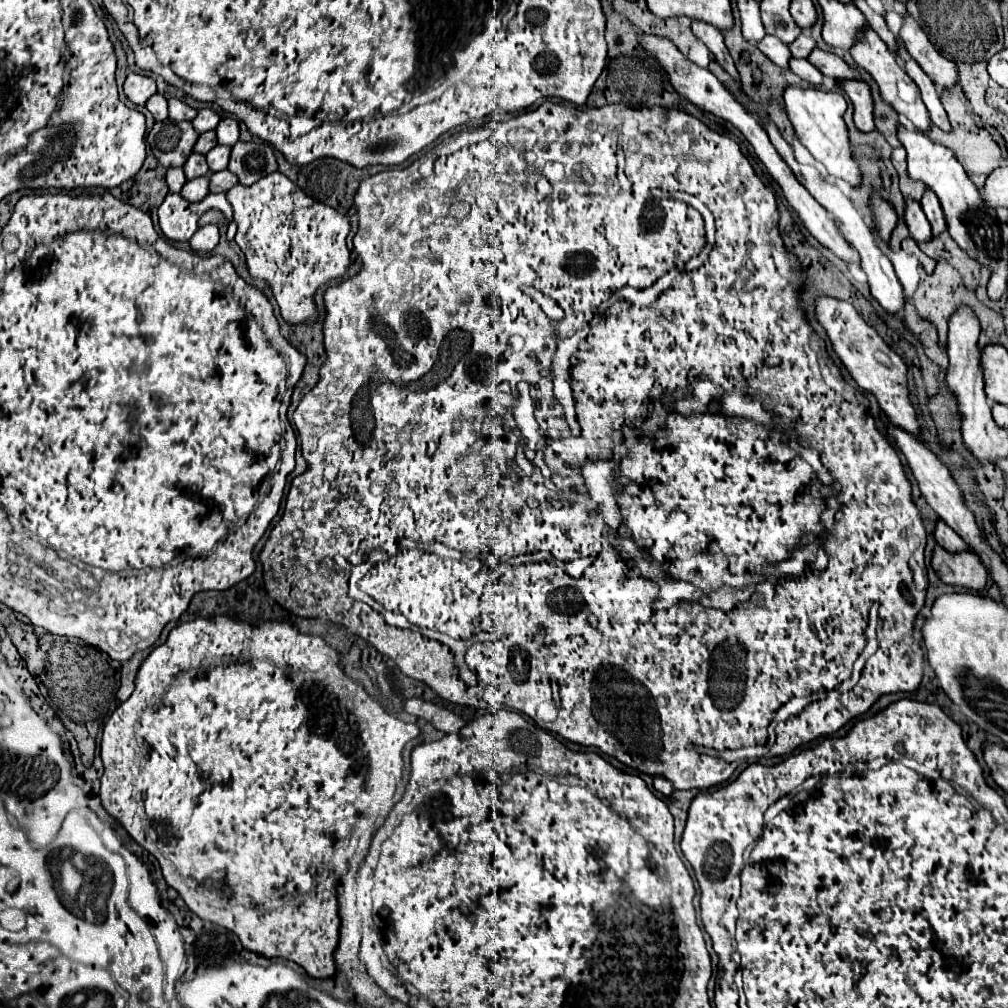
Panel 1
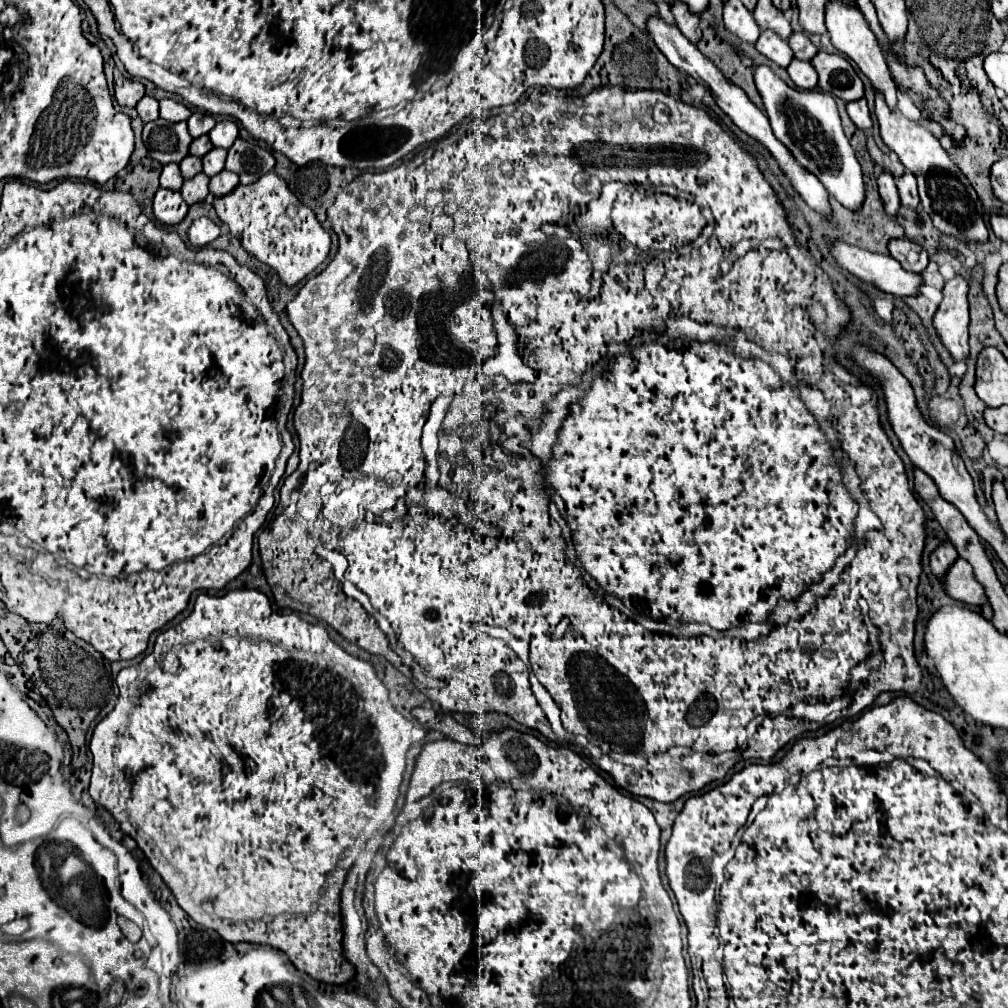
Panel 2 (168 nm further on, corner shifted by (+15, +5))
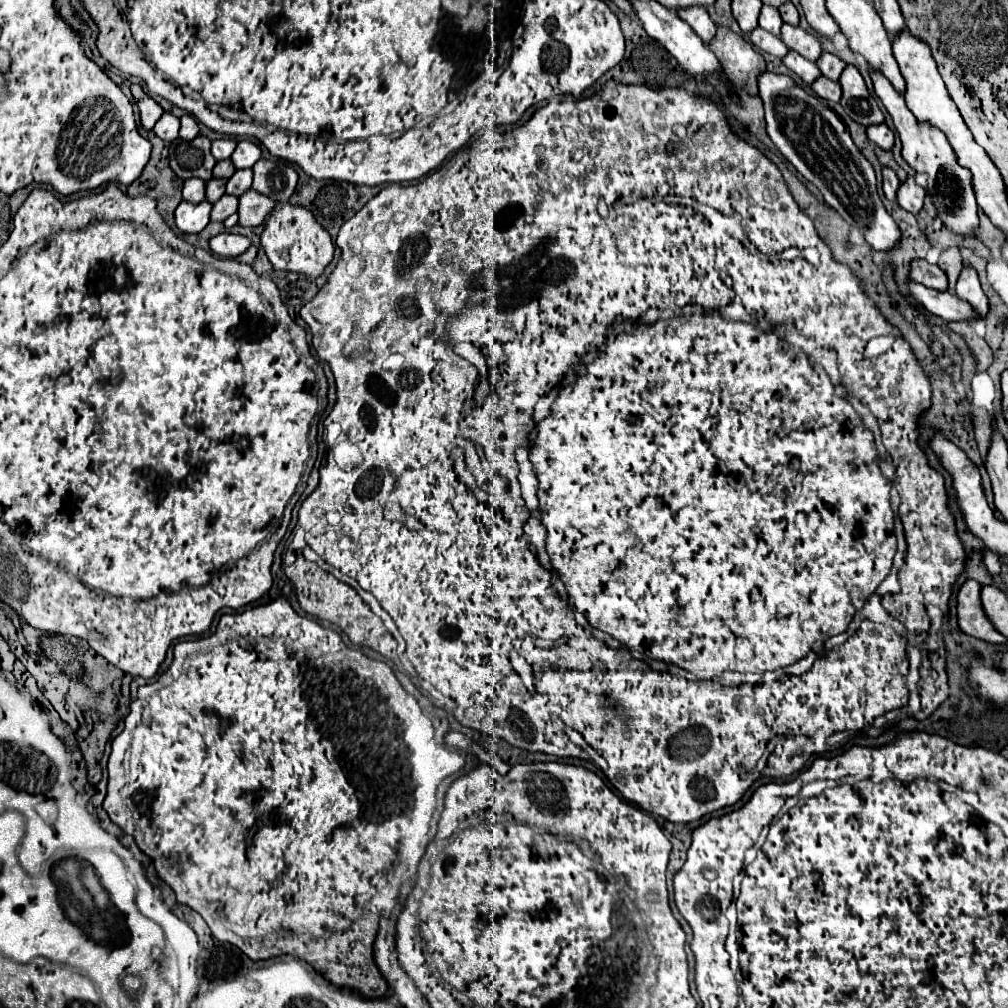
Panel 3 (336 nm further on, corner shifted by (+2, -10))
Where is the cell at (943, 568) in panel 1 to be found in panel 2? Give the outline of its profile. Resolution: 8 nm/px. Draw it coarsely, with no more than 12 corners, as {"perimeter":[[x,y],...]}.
{"perimeter":[[964,558],[950,564],[940,578],[946,594],[958,602],[980,606],[984,588]]}

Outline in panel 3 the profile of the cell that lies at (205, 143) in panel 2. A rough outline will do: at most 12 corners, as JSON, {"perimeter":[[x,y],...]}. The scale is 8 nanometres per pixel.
{"perimeter":[[219,161],[213,169],[215,177],[229,179],[237,169],[233,161]]}

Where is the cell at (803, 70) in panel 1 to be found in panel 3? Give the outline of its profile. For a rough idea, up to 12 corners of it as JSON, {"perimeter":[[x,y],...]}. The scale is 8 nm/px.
{"perimeter":[[823,75],[811,89],[817,97],[837,103],[841,99],[841,85]]}

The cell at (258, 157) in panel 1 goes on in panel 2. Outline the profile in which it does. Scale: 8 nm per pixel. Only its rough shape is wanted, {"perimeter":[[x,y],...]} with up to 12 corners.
{"perimeter":[[238,138],[224,168],[252,184],[274,168],[274,156]]}

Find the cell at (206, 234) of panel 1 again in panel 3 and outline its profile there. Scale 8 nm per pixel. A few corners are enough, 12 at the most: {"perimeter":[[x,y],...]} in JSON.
{"perimeter":[[231,233],[215,235],[211,251],[219,257],[239,257],[251,239]]}

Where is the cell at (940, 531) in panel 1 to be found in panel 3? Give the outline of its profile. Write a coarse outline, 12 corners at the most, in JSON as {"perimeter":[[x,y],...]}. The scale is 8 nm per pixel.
{"perimeter":[[973,579],[957,595],[961,631],[997,645],[1007,641],[981,607]]}

